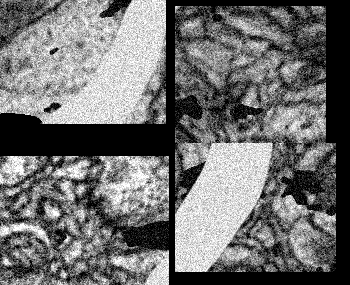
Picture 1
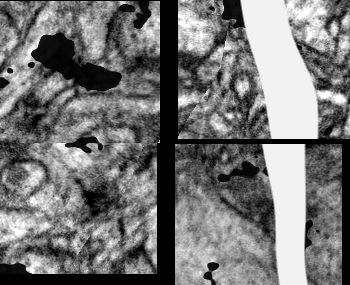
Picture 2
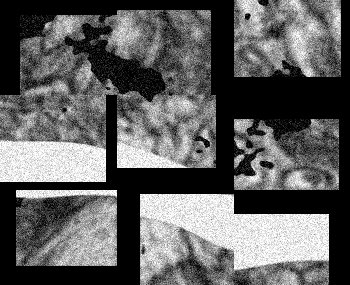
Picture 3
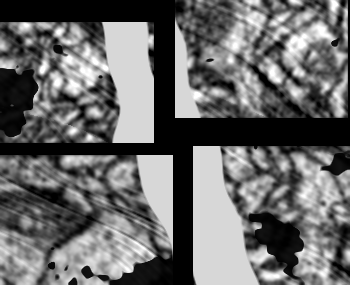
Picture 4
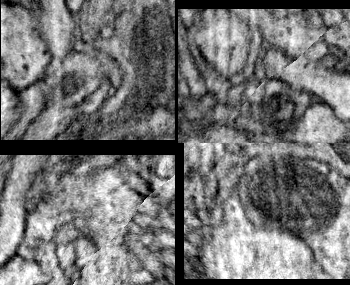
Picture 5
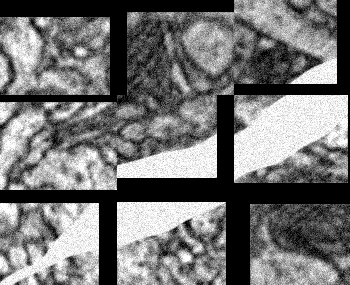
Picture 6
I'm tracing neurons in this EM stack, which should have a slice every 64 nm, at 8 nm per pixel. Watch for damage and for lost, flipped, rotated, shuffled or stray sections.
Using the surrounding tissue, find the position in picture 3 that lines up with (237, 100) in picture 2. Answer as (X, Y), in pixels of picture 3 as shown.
(88, 89)

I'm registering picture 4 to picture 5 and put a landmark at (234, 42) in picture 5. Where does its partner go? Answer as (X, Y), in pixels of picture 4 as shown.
(65, 75)

